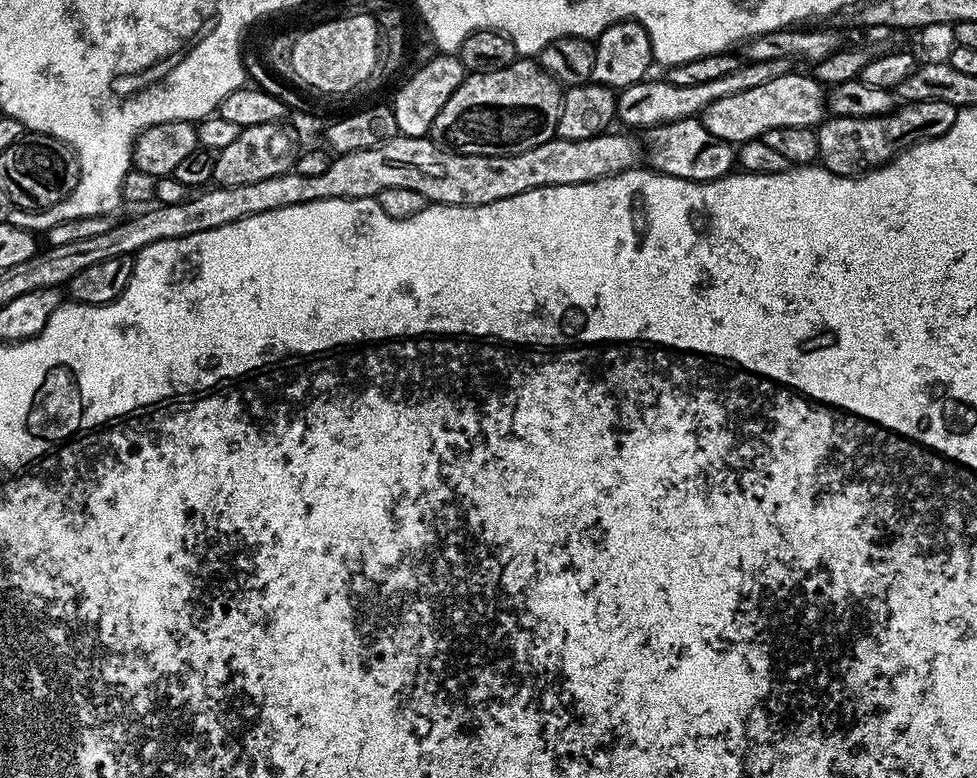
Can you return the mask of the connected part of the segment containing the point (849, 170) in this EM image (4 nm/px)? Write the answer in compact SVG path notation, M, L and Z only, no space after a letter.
M914 102L901 103L885 116L871 116L861 120L825 119L816 128L819 163L839 176L862 176L873 168L890 163L899 152L946 134L950 126L954 126L957 111L954 106L950 106L950 102Z

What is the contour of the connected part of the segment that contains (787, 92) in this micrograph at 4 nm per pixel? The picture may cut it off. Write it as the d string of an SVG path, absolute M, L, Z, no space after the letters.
M793 70L782 78L774 78L774 82L765 82L755 90L742 90L742 94L730 94L730 98L710 102L702 113L706 130L739 146L748 140L761 139L766 130L778 130L782 126L816 128L826 116L826 92L811 74L799 76L798 72Z

